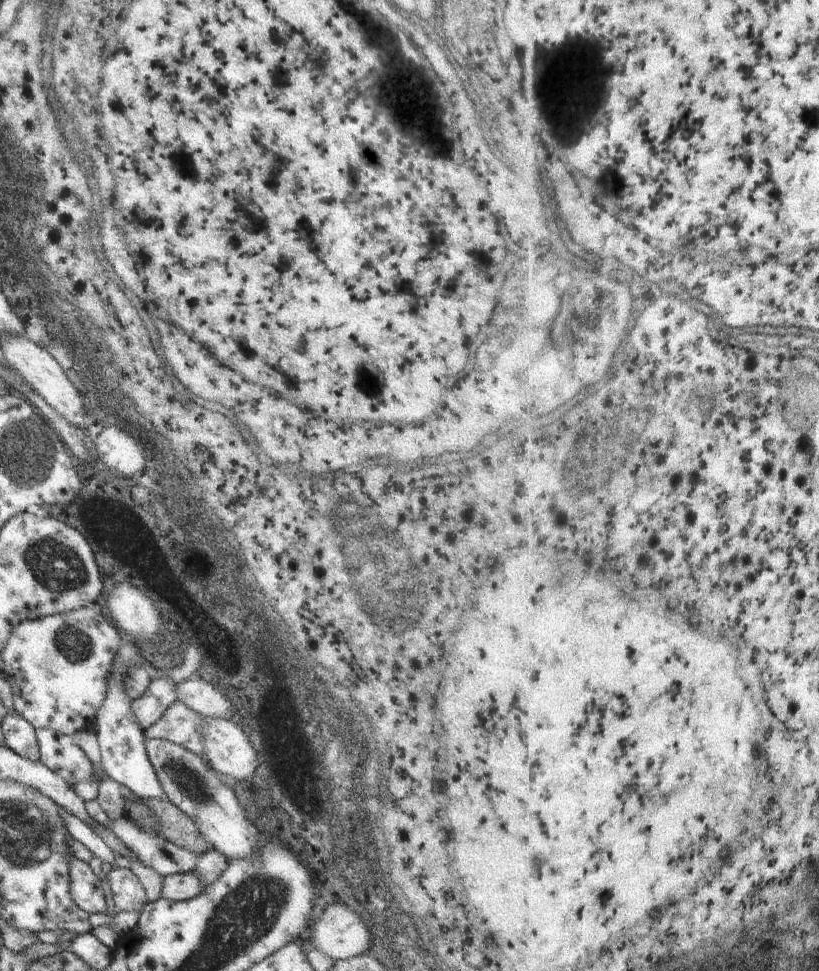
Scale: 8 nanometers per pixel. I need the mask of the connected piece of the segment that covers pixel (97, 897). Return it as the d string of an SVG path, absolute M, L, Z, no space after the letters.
M73 856L69 866L71 899L88 914L108 914L102 881L87 862Z

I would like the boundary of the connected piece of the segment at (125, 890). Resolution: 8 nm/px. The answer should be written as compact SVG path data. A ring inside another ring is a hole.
M116 867L106 874L110 880L116 912L141 912L147 903L146 891L138 877L130 870Z

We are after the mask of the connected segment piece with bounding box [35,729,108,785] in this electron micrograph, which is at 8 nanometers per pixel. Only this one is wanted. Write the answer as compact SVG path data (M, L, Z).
M37 729L35 733L39 742L39 760L66 782L73 785L78 782L100 782L104 777L108 778L106 772L101 778L94 774L92 761L85 751L74 744L70 735L48 729Z

